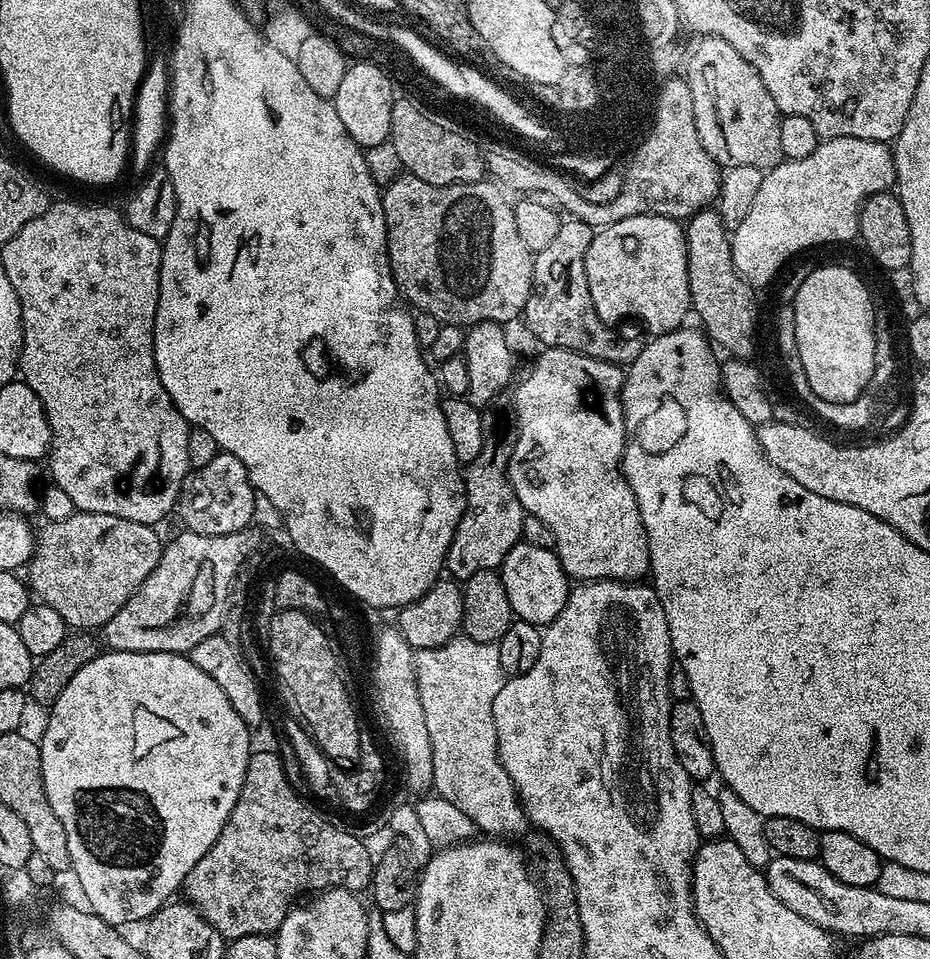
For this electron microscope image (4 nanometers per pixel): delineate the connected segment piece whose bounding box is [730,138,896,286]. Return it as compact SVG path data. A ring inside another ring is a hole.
M866 138L821 139L818 147L806 158L781 159L767 169L758 195L750 206L742 226L731 233L732 261L741 276L753 286L764 284L795 252L812 248L815 244L844 244L856 240L860 231L860 208L869 196L887 192L895 185L896 167L892 161L893 149L882 140Z

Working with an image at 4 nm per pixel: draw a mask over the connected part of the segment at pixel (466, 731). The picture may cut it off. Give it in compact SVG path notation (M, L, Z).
M457 638L443 648L421 648L415 653L415 671L418 697L421 698L430 746L433 747L433 780L435 795L458 806L481 833L492 838L512 838L530 832L530 825L520 807L516 787L500 765L496 750L496 731L492 721L492 703L502 690L506 679L498 662L496 644L479 644L467 638Z

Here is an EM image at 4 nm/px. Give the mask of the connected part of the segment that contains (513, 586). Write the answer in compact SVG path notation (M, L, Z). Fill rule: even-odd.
M523 542L515 544L504 555L498 571L506 586L506 598L510 598L515 619L537 626L547 626L554 622L554 618L558 618L558 614L562 614L562 606L566 606L570 591L570 578L565 574L553 549L530 546Z

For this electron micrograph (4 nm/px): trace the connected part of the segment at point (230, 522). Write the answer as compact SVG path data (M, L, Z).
M217 451L216 456L210 458L210 462L206 462L206 466L192 468L189 471L184 485L180 487L180 496L176 500L174 512L175 515L180 515L180 520L184 523L181 525L189 532L207 536L225 536L245 531L251 525L248 523L251 522L252 515L256 512L256 500L258 501L258 493L252 487L246 466L242 466L242 462L234 458L234 454Z

